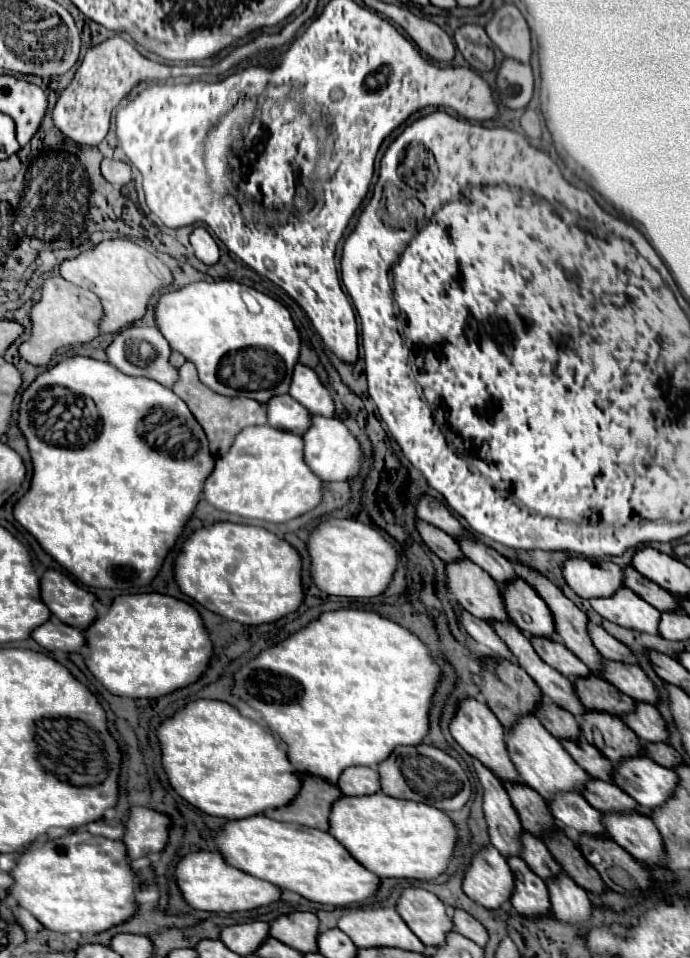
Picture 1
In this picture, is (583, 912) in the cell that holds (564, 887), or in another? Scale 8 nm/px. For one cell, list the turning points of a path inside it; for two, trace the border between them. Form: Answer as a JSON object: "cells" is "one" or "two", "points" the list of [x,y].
{"cells":"one","points":[[580,896]]}

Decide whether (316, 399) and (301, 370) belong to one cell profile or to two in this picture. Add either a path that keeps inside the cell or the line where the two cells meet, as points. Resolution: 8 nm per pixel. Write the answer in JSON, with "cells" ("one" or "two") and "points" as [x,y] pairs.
{"cells":"one","points":[[297,374]]}

